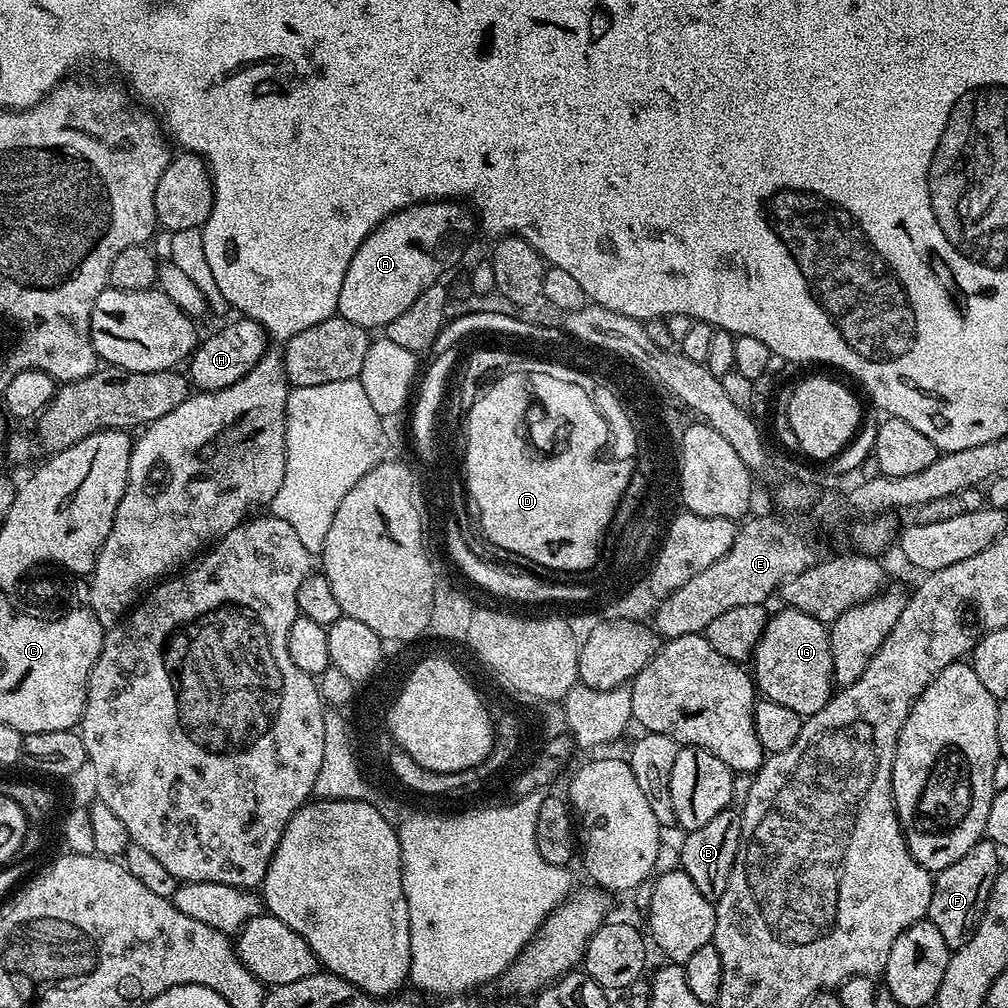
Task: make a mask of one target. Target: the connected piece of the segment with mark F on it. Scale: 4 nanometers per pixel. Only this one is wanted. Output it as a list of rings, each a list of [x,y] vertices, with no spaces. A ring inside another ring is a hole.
[[[979,840],[958,862],[946,866],[935,873],[932,881],[932,897],[926,919],[938,926],[938,934],[942,934],[949,950],[966,946],[986,910],[986,902],[990,898],[990,890],[994,886],[996,876],[1002,867],[1001,853],[991,840]]]

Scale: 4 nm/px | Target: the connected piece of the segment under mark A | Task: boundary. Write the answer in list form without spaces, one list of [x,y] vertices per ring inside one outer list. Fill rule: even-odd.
[[[434,200],[422,204],[412,204],[409,208],[403,208],[401,212],[395,212],[390,218],[386,218],[379,226],[372,231],[370,235],[362,242],[362,246],[358,246],[358,250],[354,254],[354,258],[350,262],[350,266],[346,270],[346,278],[342,282],[342,290],[338,301],[338,314],[342,318],[346,318],[350,322],[354,322],[358,326],[369,330],[383,329],[385,324],[394,322],[394,318],[398,318],[398,314],[402,314],[402,310],[406,310],[406,306],[410,306],[410,302],[414,302],[414,298],[418,298],[418,294],[422,294],[422,290],[426,290],[431,284],[437,283],[441,279],[440,276],[447,268],[452,268],[464,256],[464,247],[468,244],[468,235],[471,234],[472,228],[474,232],[474,216],[471,211],[463,212],[461,205],[456,202],[445,202],[443,200]]]

